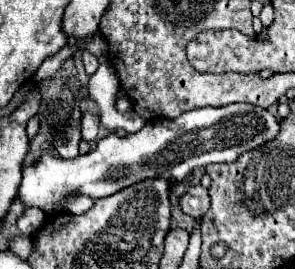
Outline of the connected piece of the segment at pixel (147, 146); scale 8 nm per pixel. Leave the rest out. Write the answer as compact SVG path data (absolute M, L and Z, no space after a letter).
M228 104L220 108L196 108L190 112L180 114L174 120L160 118L160 120L150 120L140 132L128 134L120 138L116 132L108 134L106 138L98 140L98 146L90 150L84 156L76 156L72 160L64 160L60 156L42 156L38 162L24 166L22 170L22 184L18 190L20 200L26 206L34 206L44 210L44 214L56 214L64 212L64 200L70 196L90 196L90 198L106 198L116 192L120 192L126 186L132 186L140 180L148 178L166 178L166 180L182 180L190 170L214 162L234 162L242 152L252 150L266 140L272 140L278 134L278 118L272 116L268 110L252 106L252 104Z

